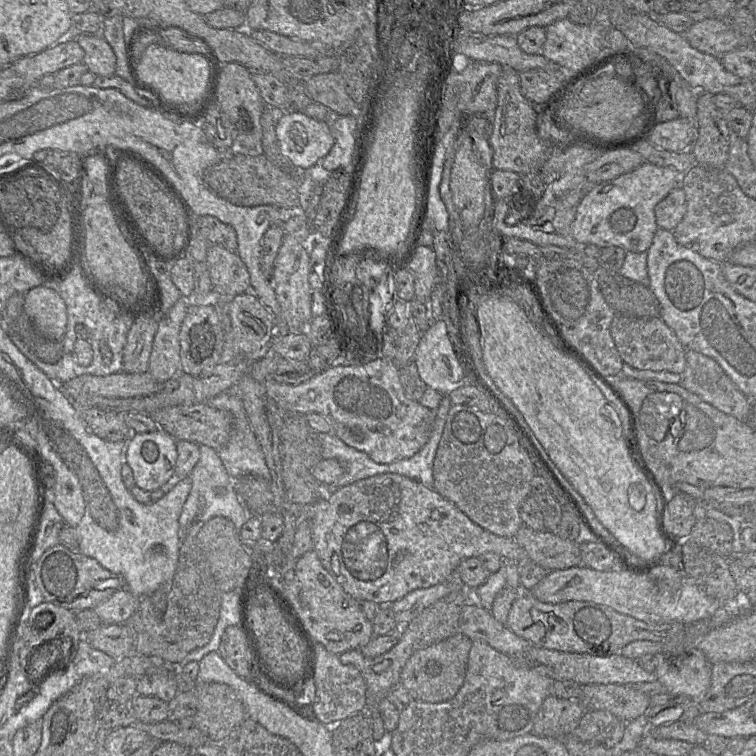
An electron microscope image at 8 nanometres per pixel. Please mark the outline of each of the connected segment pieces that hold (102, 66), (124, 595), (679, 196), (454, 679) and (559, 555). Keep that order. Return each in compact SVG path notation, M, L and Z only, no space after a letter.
M79 35L77 42L84 50L84 63L95 76L111 77L115 74L116 56L103 36Z
M123 589L115 592L93 610L104 624L122 624L134 614L140 601L141 597Z
M673 188L654 208L657 226L673 231L683 219L686 210L687 202L683 188Z
M459 632L415 651L402 668L399 682L414 700L441 703L452 699L464 683L471 644L472 640Z
M522 525L514 536L515 542L527 553L528 558L547 571L565 570L581 565L579 541L570 541L559 537L548 530L534 531Z

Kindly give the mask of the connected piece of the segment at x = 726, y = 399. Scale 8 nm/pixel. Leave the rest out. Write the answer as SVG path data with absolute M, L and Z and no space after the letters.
M686 350L686 367L680 385L718 410L747 422L750 400L712 358Z

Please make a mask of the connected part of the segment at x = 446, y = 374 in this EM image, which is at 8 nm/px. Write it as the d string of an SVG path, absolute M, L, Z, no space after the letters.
M432 319L422 333L413 363L426 386L443 395L467 382L442 319Z

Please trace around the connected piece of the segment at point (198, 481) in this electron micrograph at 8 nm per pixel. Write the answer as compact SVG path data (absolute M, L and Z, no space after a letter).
M199 445L199 449L200 458L189 475L192 487L178 519L180 544L187 538L195 539L202 526L213 517L229 519L239 534L242 526L252 516L235 492L234 479L227 474L218 452L205 445Z

